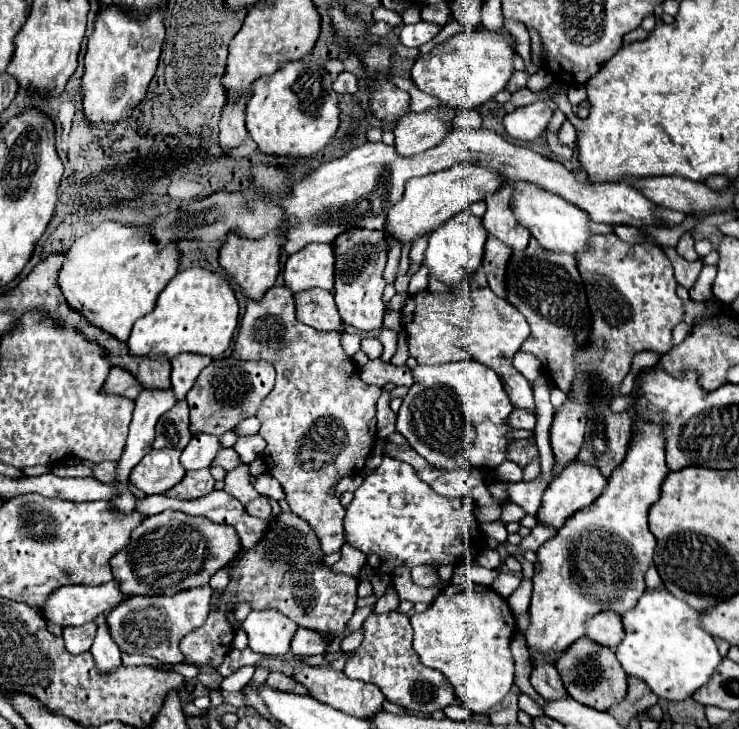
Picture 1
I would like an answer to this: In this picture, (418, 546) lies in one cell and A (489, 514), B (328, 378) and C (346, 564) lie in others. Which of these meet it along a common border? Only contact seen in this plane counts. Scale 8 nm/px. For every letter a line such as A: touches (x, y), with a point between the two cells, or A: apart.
A: touches (475, 516)
B: touches (343, 525)
C: touches (359, 549)

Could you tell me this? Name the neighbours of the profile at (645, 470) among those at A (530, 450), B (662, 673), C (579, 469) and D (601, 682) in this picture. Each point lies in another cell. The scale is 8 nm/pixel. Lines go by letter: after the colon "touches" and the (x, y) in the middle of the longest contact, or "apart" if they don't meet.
A: apart
B: touches (636, 603)
C: touches (585, 506)
D: touches (568, 647)

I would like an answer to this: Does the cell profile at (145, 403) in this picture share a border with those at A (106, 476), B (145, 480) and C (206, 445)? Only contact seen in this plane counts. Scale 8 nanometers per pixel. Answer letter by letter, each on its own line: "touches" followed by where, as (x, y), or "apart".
A: touches (117, 472)
B: touches (138, 462)
C: apart

